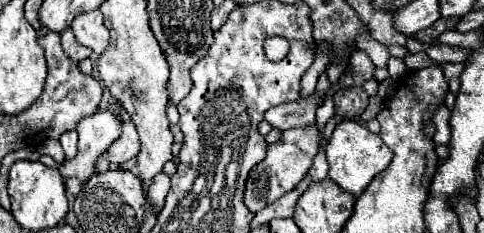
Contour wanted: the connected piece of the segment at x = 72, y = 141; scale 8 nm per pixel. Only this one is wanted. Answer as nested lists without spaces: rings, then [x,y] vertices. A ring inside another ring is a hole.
[[[76,130],[64,132],[64,134],[60,136],[60,144],[62,144],[64,152],[66,152],[66,158],[76,156],[76,148],[78,148],[78,132],[76,132]]]

